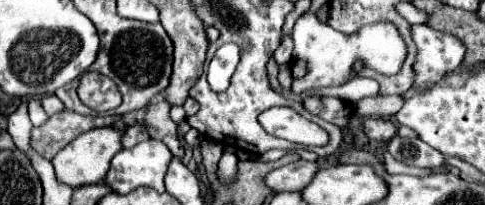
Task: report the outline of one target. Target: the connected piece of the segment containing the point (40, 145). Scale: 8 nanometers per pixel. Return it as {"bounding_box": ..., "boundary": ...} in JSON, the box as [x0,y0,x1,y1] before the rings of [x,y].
{"bounding_box":[31,110,119,156],"boundary":[[[63,110],[49,116],[43,126],[31,130],[31,148],[41,156],[55,156],[85,130],[111,126],[117,118],[119,116],[81,116],[73,110]]]}

